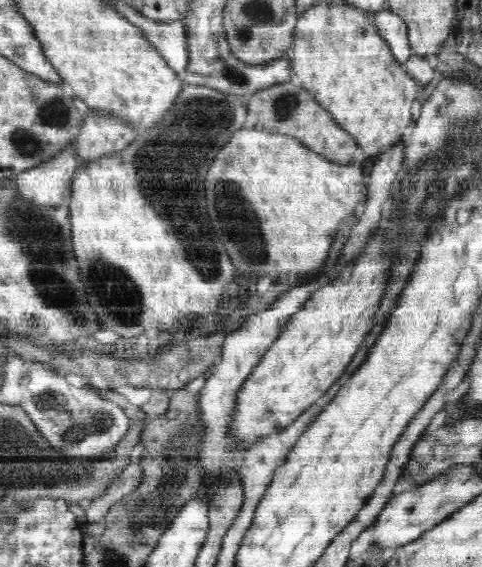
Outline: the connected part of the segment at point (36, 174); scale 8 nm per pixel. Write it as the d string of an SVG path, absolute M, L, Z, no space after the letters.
M69 144L53 160L16 175L17 193L35 206L61 206L69 199L77 168L75 144Z

